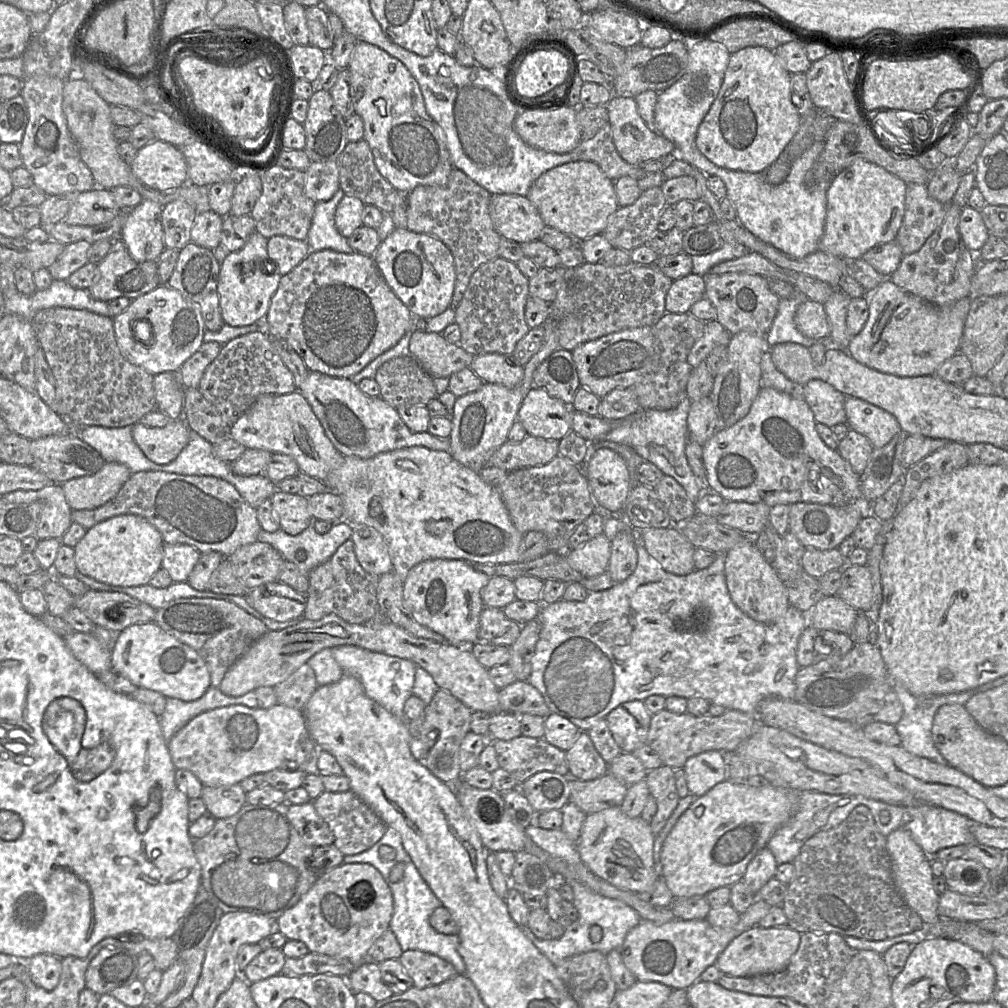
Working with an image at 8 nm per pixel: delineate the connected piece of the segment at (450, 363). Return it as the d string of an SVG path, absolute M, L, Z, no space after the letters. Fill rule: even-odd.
M415 331L410 338L409 351L413 358L433 377L450 377L470 368L474 356L459 344L447 341L441 333Z

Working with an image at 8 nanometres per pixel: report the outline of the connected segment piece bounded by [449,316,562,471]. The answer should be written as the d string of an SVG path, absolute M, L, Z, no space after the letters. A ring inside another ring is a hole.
M551 316L543 324L545 341L540 351L524 365L524 376L515 388L499 384L484 383L478 390L458 397L450 417L452 429L449 436L452 457L464 466L475 471L484 468L491 455L508 439L508 433L517 420L521 403L528 391L534 387L533 375L538 366L553 352L562 349L559 346L558 323Z

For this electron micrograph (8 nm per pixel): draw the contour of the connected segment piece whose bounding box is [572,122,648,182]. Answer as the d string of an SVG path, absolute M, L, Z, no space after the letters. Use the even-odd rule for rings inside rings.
M609 122L593 138L581 141L572 154L577 160L596 163L614 182L623 176L639 180L648 174L640 166L631 165L622 159L614 145Z

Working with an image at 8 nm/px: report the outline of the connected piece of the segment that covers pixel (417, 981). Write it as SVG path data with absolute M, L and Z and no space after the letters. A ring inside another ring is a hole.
M407 950L398 959L412 981L412 987L424 989L446 982L457 974L454 967L436 955Z

